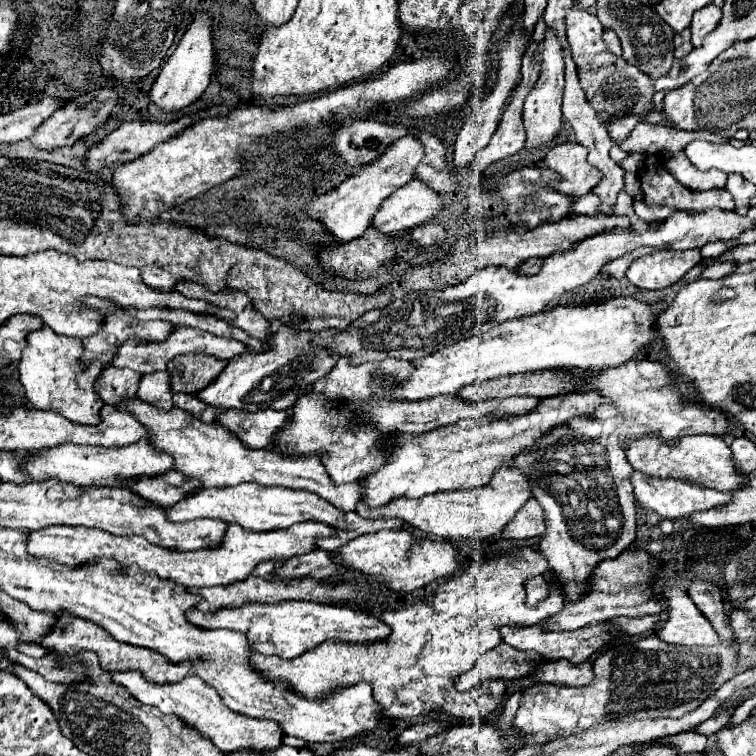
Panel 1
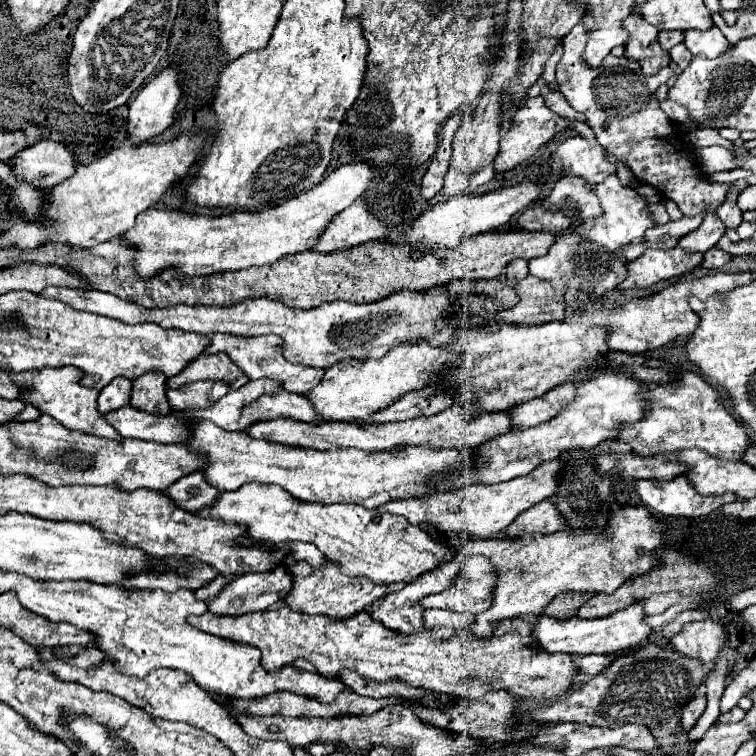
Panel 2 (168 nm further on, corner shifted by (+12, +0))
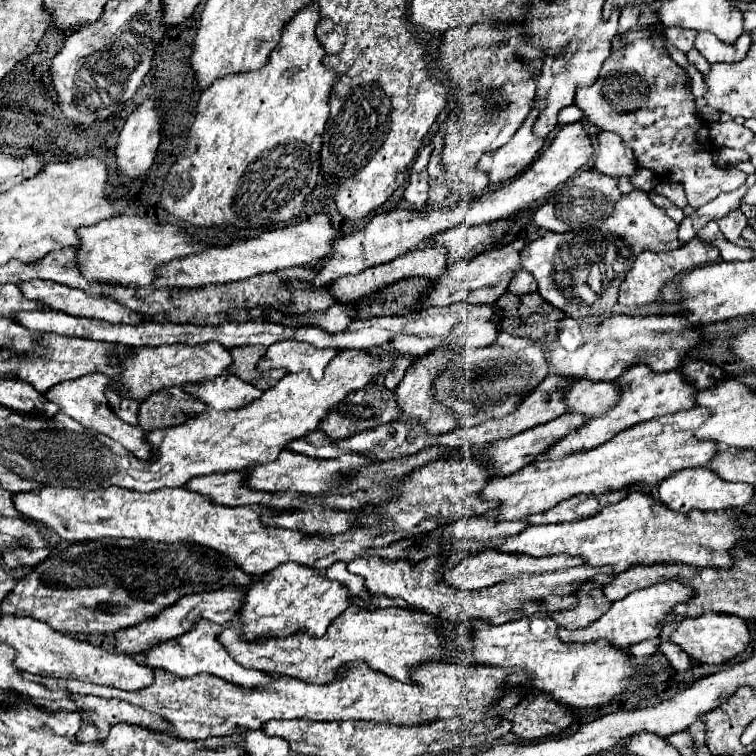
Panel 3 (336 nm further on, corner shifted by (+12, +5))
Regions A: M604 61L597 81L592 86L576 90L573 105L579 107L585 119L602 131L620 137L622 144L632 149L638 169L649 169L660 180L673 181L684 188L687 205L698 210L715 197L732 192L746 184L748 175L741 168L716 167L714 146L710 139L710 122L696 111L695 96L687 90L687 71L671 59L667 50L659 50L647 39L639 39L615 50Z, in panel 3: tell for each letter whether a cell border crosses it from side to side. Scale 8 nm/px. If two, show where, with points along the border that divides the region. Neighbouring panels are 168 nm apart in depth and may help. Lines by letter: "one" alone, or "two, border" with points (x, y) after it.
A: one

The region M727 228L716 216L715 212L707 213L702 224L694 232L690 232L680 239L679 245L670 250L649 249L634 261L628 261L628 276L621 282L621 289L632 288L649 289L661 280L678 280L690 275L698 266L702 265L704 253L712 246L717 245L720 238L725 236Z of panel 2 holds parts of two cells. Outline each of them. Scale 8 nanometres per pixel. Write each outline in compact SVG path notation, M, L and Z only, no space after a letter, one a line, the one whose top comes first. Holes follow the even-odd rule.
M709 212L698 229L683 236L679 245L688 252L698 252L703 255L709 248L717 245L720 238L725 236L726 230L727 228L716 216L716 213Z
M680 245L670 250L649 249L634 261L628 261L628 276L621 289L649 289L661 280L678 280L702 265L704 255L688 252Z

